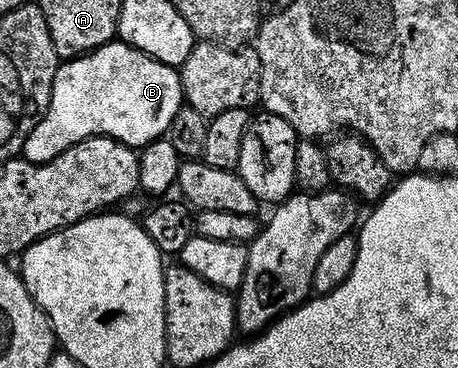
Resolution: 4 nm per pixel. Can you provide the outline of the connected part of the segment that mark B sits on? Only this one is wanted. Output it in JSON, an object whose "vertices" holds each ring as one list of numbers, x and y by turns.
{"vertices":[[113,40,87,54,61,61,54,76,48,110,40,123,29,132,22,154,29,162,48,162,83,138,97,136,116,138,127,146,143,148,155,138,167,135,170,120,174,120,183,102,184,90,180,86,180,71,177,67,162,64,125,42]]}

